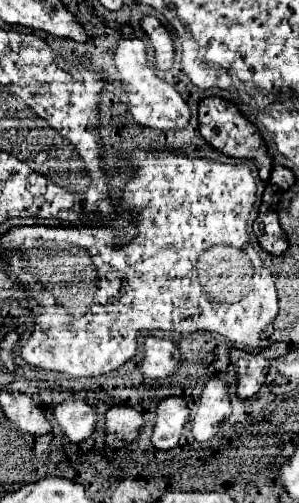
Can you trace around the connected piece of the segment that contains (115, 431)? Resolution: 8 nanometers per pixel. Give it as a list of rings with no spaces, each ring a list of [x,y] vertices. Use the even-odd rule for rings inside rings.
[[[111,406],[105,414],[105,422],[107,422],[105,440],[111,450],[119,450],[125,444],[135,442],[139,430],[145,426],[143,414],[131,406]]]

